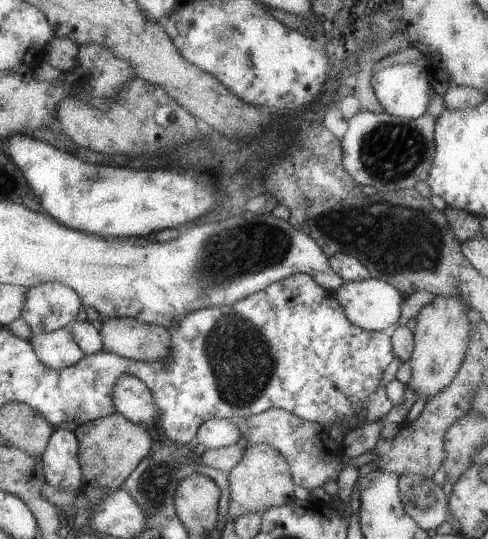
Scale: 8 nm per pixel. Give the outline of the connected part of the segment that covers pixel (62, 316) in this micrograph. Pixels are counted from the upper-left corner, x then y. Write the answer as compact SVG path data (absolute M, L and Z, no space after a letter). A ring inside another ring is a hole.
M53 281L28 288L27 296L22 317L31 325L33 335L70 326L77 320L83 303L74 288Z

